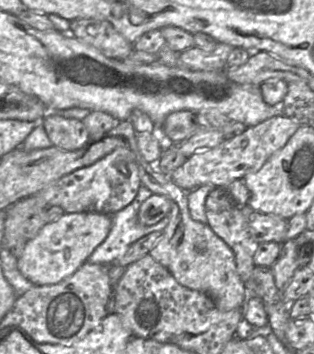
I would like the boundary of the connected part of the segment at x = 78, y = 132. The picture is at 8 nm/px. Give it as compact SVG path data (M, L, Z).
M48 112L42 119L42 125L52 144L64 150L80 149L89 139L82 120Z

